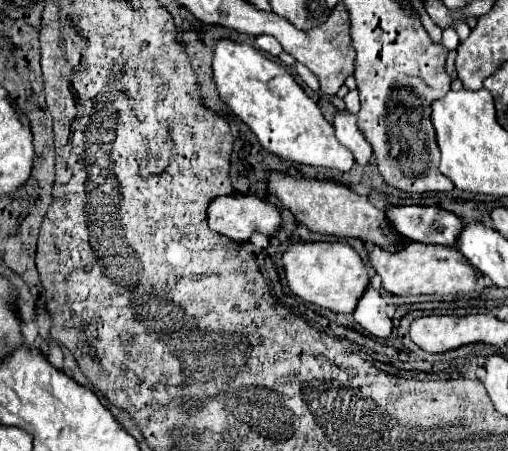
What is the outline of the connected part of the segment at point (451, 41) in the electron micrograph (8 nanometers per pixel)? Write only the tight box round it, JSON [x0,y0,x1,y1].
[442,27,460,51]

